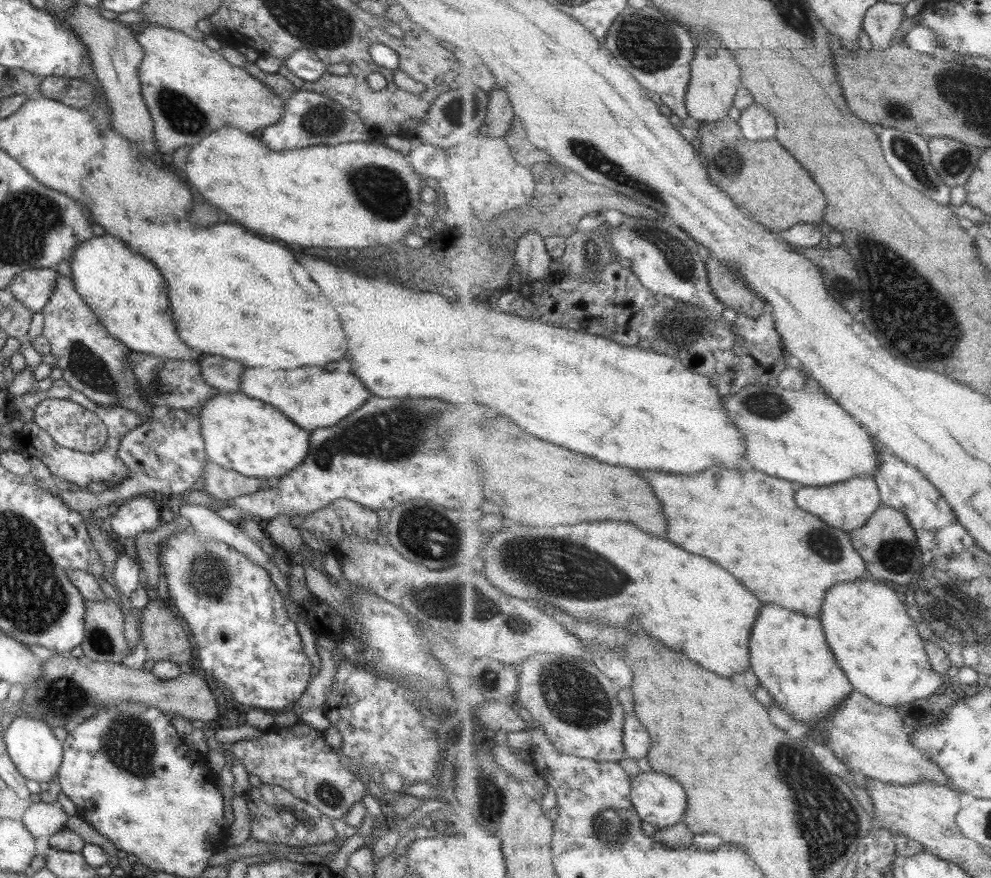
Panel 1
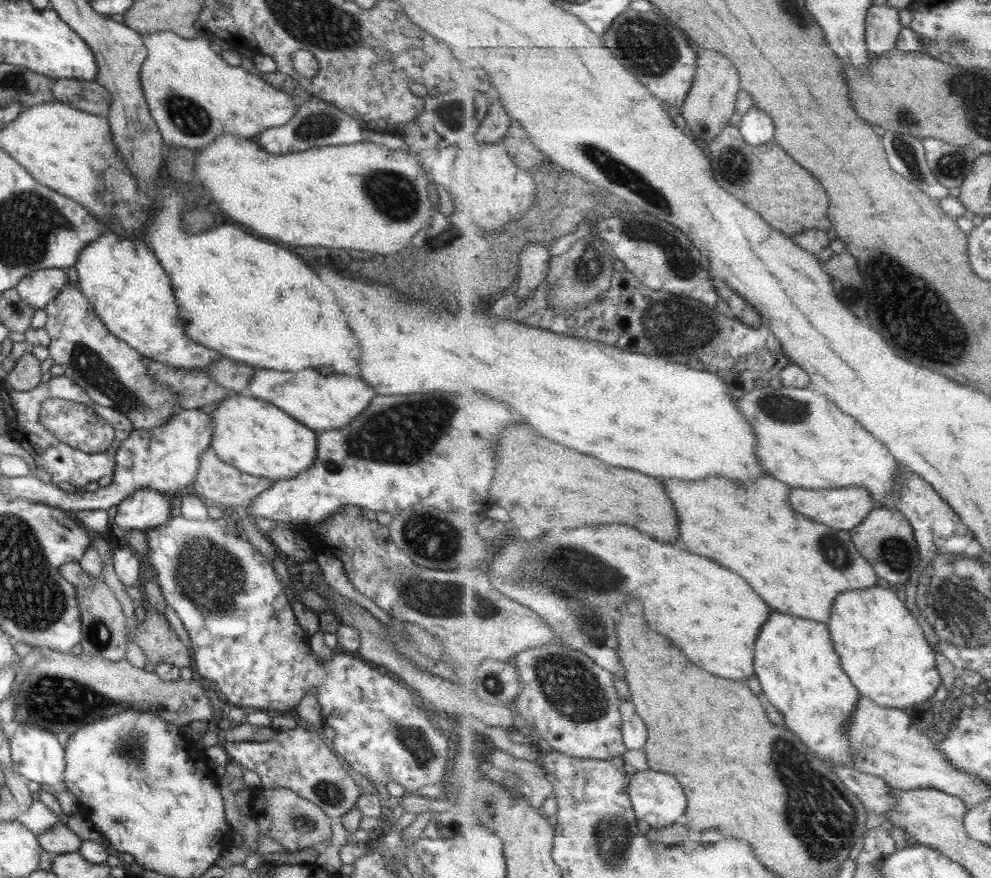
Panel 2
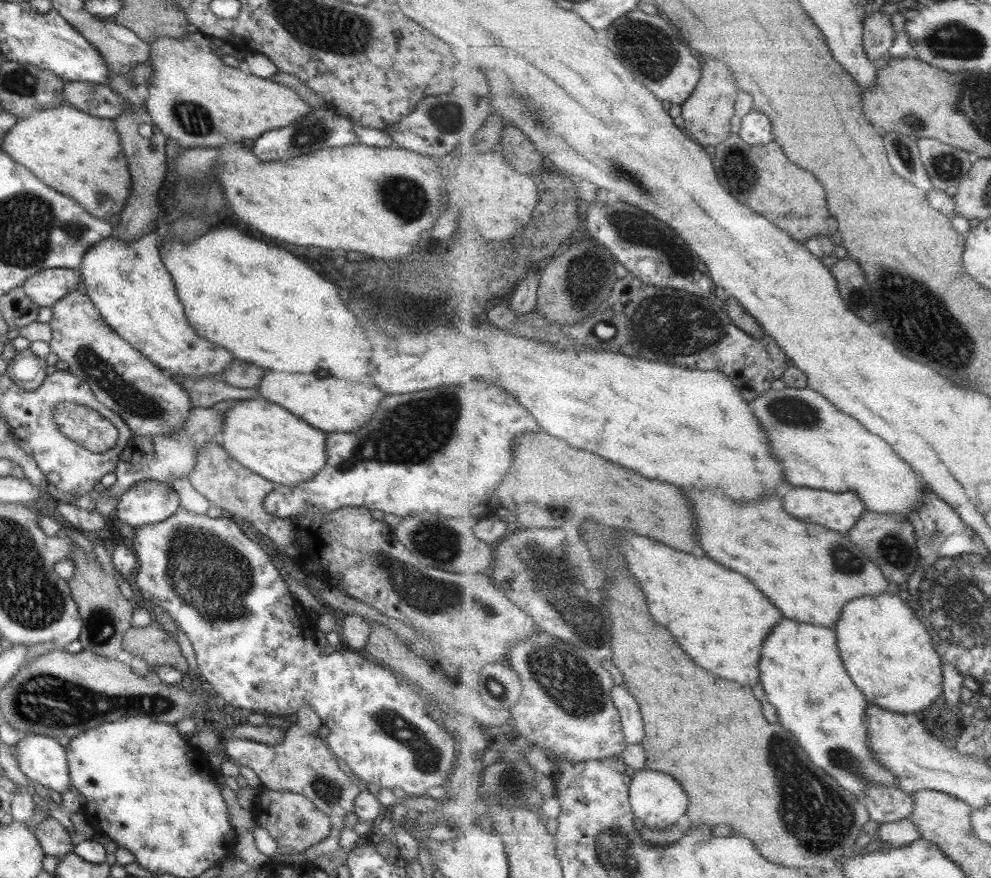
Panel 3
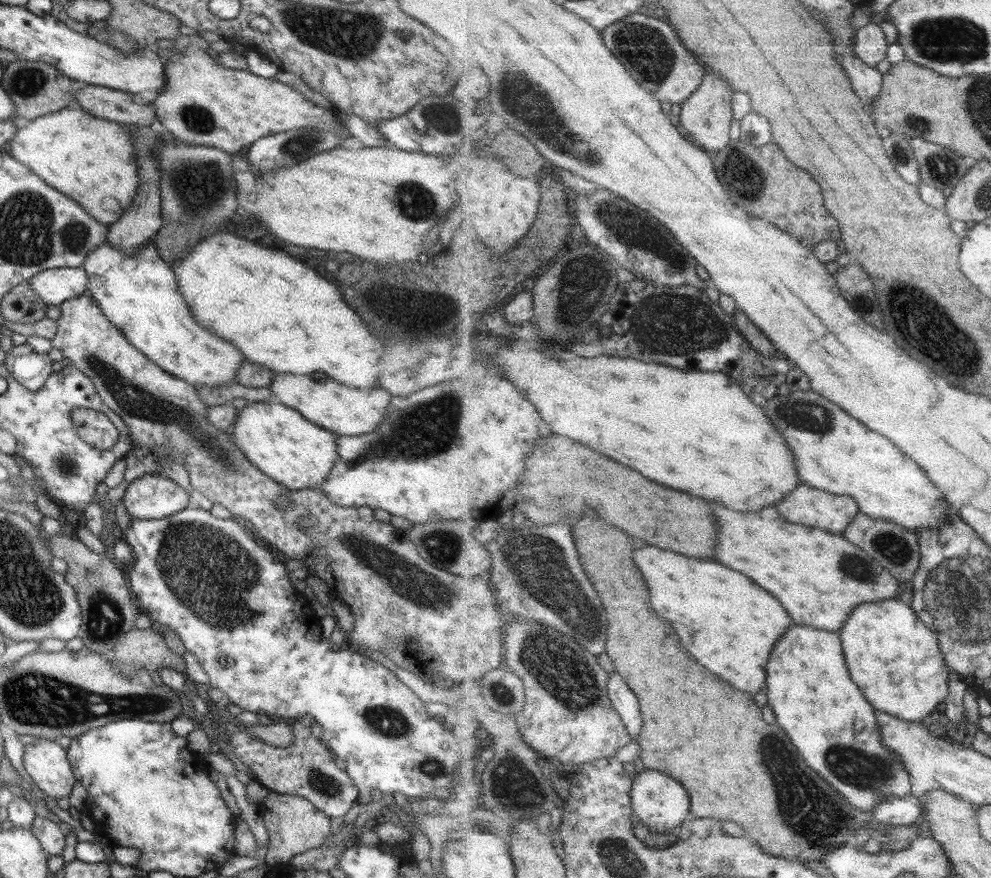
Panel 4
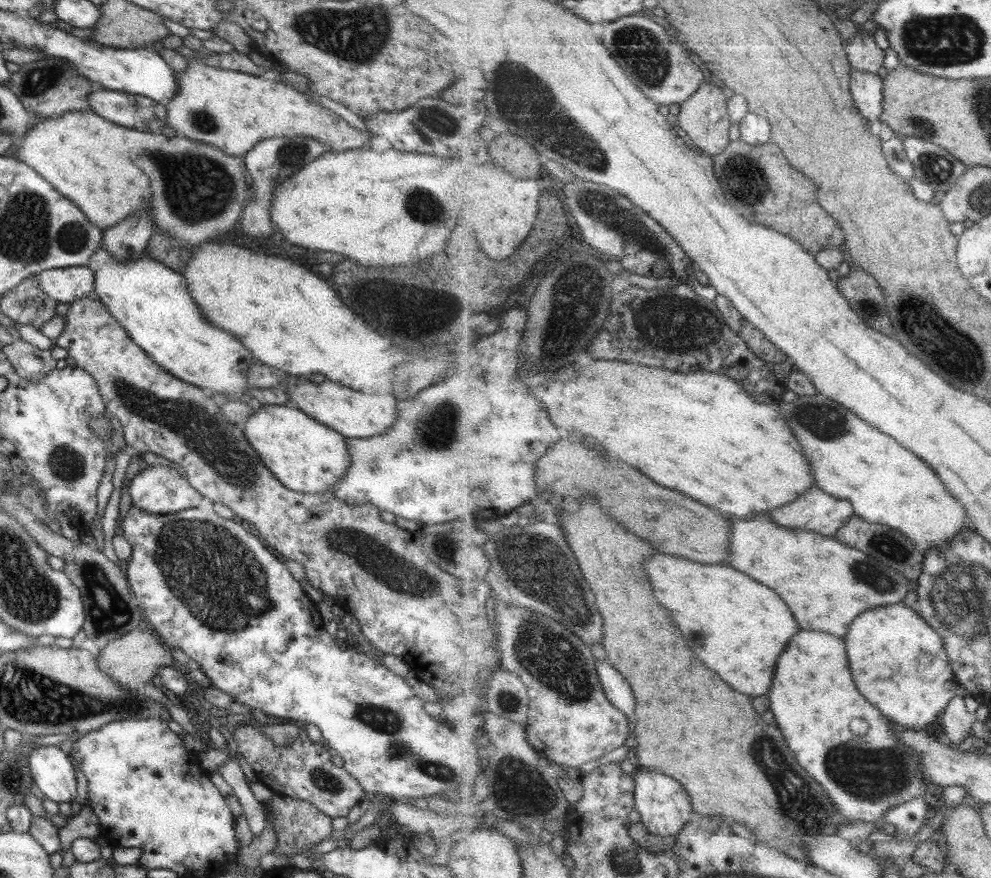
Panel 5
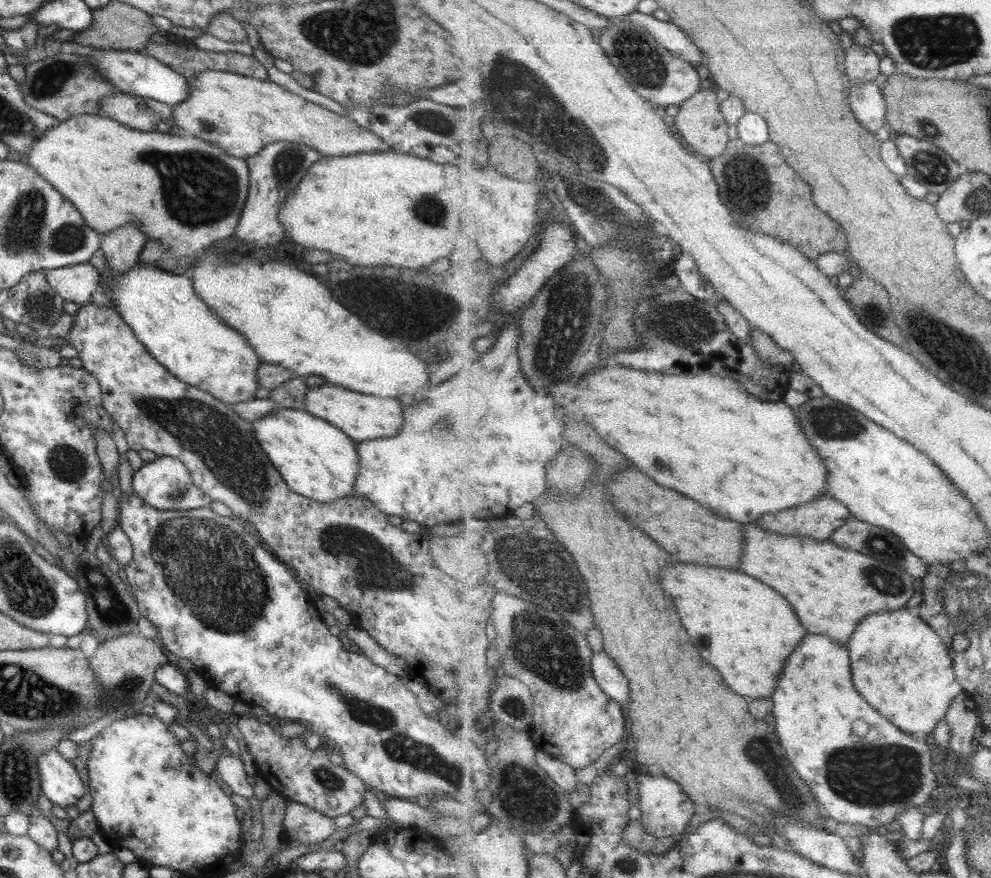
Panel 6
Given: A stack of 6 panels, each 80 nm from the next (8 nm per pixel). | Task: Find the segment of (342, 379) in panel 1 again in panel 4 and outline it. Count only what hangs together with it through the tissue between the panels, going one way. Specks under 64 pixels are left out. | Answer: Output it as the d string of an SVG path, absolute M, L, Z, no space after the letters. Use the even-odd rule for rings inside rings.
M274 373L269 388L273 401L277 398L275 402L296 410L309 422L336 436L360 436L373 432L384 419L391 398L385 390L361 392L360 389L341 386L337 381L329 378L324 381L313 381L309 375Z

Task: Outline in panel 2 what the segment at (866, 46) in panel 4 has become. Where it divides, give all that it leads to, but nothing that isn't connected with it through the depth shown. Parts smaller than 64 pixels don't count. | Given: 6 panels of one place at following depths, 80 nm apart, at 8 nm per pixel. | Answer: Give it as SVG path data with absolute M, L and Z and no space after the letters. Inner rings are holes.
M879 5L870 9L866 19L866 44L873 54L881 55L897 47L901 26L901 16L897 8Z

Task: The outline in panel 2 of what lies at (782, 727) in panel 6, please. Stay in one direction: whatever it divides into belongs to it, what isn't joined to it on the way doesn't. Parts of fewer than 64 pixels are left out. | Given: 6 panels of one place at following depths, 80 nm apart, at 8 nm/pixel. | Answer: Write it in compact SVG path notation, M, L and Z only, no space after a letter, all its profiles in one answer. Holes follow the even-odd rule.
M771 610L769 621L764 624L760 638L756 642L755 662L757 678L766 702L780 711L784 717L785 727L796 733L825 765L829 766L832 762L832 764L844 764L849 768L856 768L856 764L849 756L848 722L856 711L861 694L843 668L828 624Z

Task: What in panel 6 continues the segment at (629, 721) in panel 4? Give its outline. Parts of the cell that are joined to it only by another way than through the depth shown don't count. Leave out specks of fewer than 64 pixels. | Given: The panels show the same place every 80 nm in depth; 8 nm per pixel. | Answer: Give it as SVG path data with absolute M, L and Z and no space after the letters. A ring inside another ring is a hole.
M596 652L592 656L592 671L600 684L600 687L623 709L628 707L629 702L629 682L623 676L623 672L617 668L617 664L605 654Z

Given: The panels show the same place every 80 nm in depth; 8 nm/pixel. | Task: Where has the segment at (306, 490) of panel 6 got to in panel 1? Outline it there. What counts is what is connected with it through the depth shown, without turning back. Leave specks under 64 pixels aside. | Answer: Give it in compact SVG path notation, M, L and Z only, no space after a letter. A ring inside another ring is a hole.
M239 391L220 392L217 396L211 396L205 404L199 407L201 410L197 415L198 427L204 440L206 460L223 468L238 472L242 476L249 476L249 478L277 480L301 464L307 456L310 433L299 428L284 414L262 400L249 398Z

